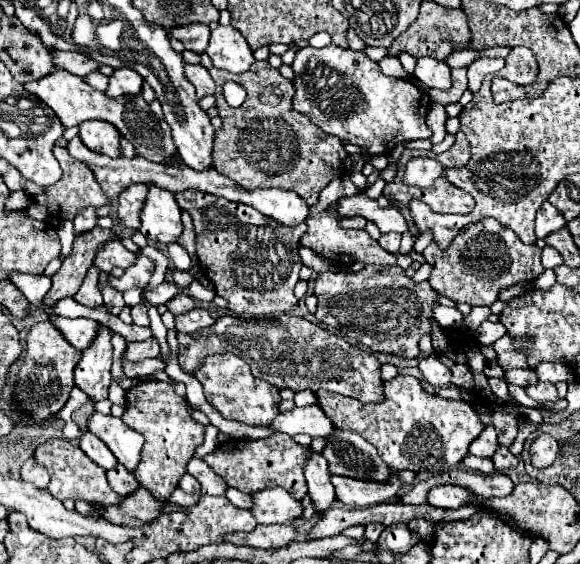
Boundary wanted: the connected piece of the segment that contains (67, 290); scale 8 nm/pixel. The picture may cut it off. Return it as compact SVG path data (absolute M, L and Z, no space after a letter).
M98 225L75 237L72 253L68 257L64 257L62 267L50 277L52 287L42 299L42 303L46 307L54 307L60 299L76 295L76 291L80 289L80 285L86 277L86 271L92 267L96 249L108 239L118 239L118 237Z

